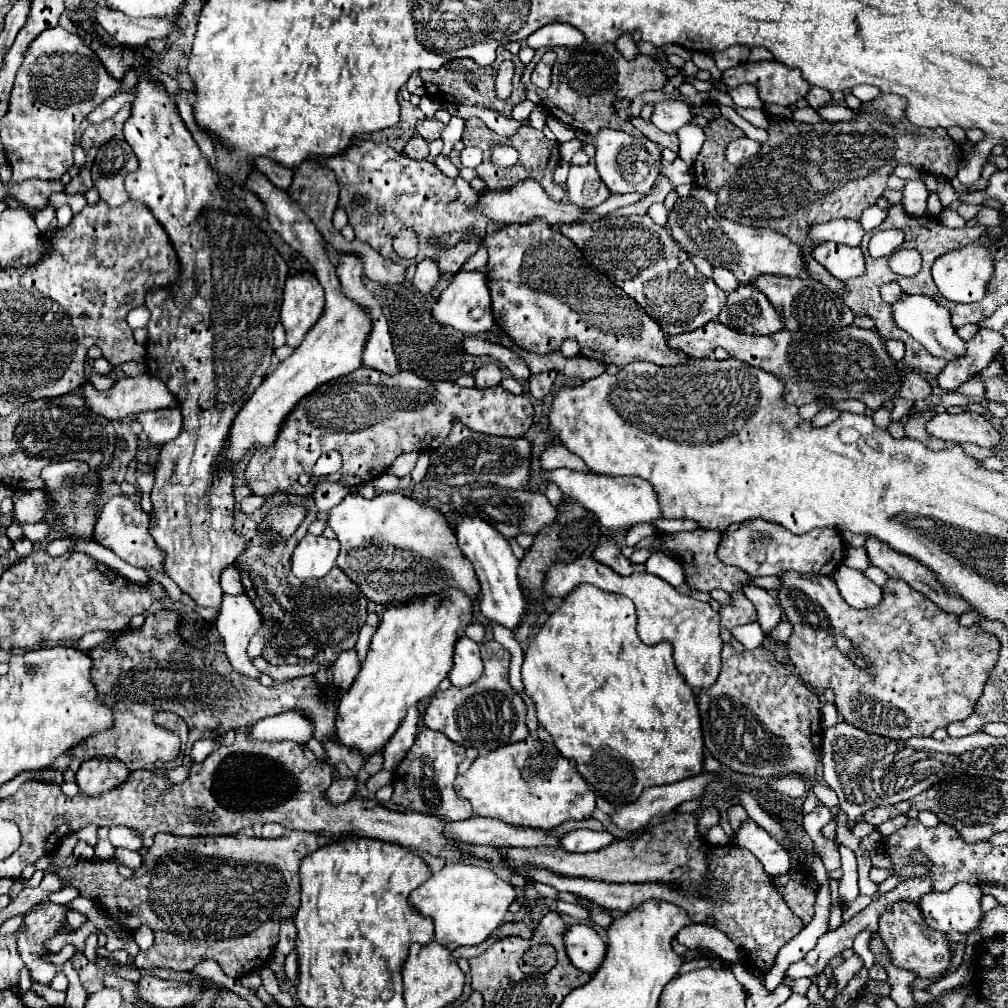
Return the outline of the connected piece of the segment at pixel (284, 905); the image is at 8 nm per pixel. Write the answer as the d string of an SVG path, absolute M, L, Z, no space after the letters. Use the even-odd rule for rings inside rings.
M287 832L279 838L267 840L267 838L255 838L255 836L245 836L245 834L235 834L235 836L219 836L219 838L187 838L187 836L173 836L173 834L159 834L155 836L153 846L149 848L149 852L143 856L143 864L139 868L133 870L133 876L123 878L119 874L121 862L117 862L115 858L111 860L79 860L75 866L63 866L57 870L57 874L65 880L65 888L75 888L79 890L81 896L89 898L95 902L97 898L97 906L101 908L101 912L105 912L109 918L113 918L125 932L135 932L139 926L149 926L155 932L155 940L159 944L159 954L157 956L137 956L135 958L135 966L139 970L147 970L151 966L159 966L159 968L171 968L175 972L189 972L193 966L197 966L199 962L213 958L221 970L229 976L229 978L241 978L245 974L249 974L255 968L261 968L267 964L267 960L271 958L275 944L277 944L277 934L279 934L279 922L287 916L295 916L297 908L299 908L299 862L303 856L315 852L317 848L321 848L323 844L329 844L331 840L321 838L317 834L307 834L307 832Z

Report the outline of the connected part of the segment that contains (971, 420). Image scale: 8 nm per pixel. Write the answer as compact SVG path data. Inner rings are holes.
M963 412L963 414L937 414L929 424L927 430L949 444L963 444L973 442L985 448L993 448L1001 442L1001 432L985 420L977 412Z

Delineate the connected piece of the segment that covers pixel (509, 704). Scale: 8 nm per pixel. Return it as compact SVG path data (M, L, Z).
M491 640L481 644L481 656L485 664L483 676L467 688L437 690L429 698L423 720L427 728L443 732L449 740L465 748L489 752L513 742L521 742L529 736L529 732L525 726L525 702L509 686L509 650Z

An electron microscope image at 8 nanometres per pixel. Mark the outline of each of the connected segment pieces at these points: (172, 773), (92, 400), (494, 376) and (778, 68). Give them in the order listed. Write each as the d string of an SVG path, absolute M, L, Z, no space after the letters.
M183 762L183 766L179 766L175 770L167 770L163 776L169 778L171 782L183 782L185 776L189 774L189 768L191 768L191 762Z
M141 374L141 376L135 376L135 378L121 378L113 384L113 388L109 390L97 390L89 380L81 386L81 392L83 392L83 398L85 398L85 404L91 412L99 414L99 416L105 416L107 420L117 420L117 418L131 418L131 416L137 416L145 410L159 410L159 408L171 408L171 406L177 406L173 394L169 394L167 386L153 378L151 374Z
M487 362L483 364L481 368L475 370L475 384L479 388L489 388L489 386L495 386L501 382L501 368L495 364L495 362Z
M777 60L771 62L745 62L737 68L723 72L721 82L729 88L741 84L753 84L759 90L759 98L767 104L791 106L805 98L809 84L803 80L801 70L787 68Z

